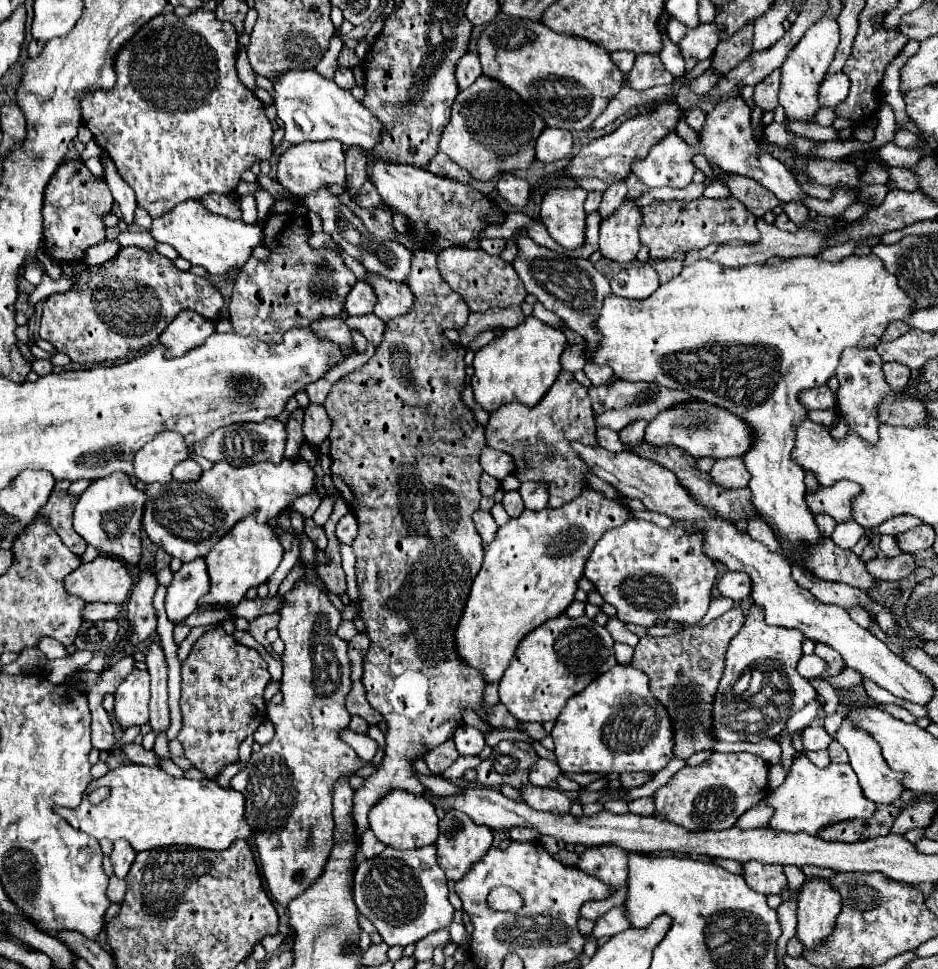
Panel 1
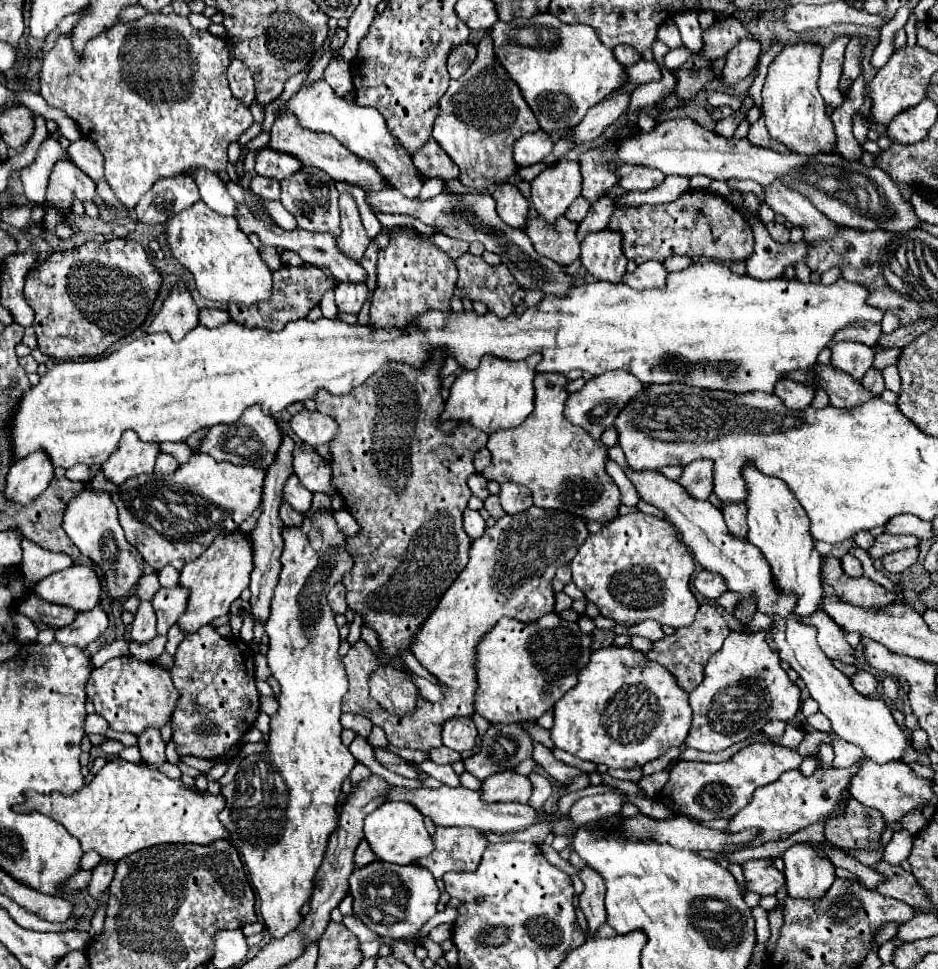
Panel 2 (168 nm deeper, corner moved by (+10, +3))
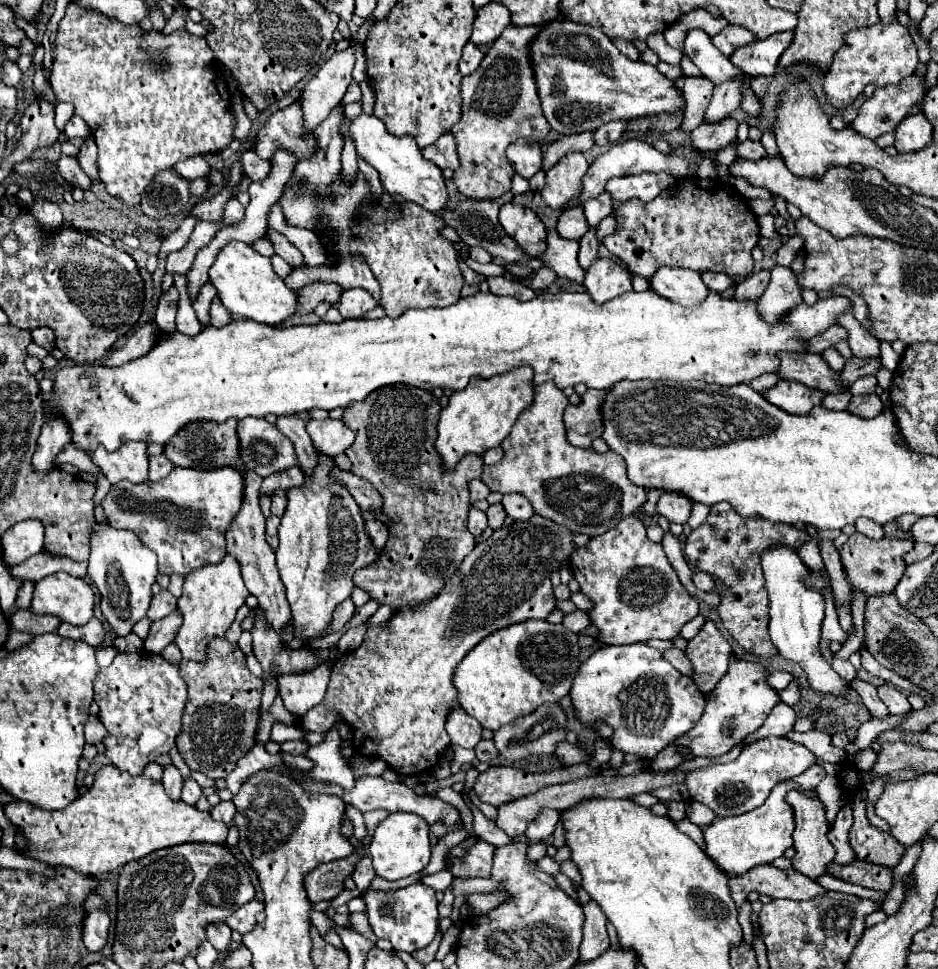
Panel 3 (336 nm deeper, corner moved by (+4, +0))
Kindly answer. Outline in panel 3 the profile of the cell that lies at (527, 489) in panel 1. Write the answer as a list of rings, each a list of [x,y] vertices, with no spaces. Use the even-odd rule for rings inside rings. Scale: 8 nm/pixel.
[[[508,493],[508,495],[504,495],[502,505],[504,505],[508,517],[512,517],[512,519],[516,519],[516,521],[518,521],[518,519],[524,521],[524,519],[530,519],[530,517],[534,515],[532,503],[530,503],[522,493]]]

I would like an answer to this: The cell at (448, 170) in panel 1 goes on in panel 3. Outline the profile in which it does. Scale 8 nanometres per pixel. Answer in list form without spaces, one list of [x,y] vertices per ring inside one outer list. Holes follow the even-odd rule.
[[[444,133],[436,143],[428,145],[422,149],[424,159],[432,161],[434,165],[438,165],[440,169],[452,169],[456,171],[458,165],[458,155],[456,155],[456,145],[450,133]]]

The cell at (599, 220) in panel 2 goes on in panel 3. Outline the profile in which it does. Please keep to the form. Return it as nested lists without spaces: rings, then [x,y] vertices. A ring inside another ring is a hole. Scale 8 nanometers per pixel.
[[[592,227],[586,235],[582,235],[580,239],[580,251],[578,251],[578,261],[580,265],[586,269],[590,267],[592,259],[596,259],[598,255],[598,247],[600,247],[600,241],[596,237],[596,227]]]

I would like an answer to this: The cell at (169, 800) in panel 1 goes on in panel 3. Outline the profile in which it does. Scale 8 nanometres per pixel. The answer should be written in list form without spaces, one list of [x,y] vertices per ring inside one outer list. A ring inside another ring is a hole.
[[[112,763],[104,765],[94,775],[94,785],[62,811],[46,811],[26,801],[14,801],[4,807],[4,813],[28,839],[28,857],[56,867],[70,867],[82,875],[112,873],[156,849],[182,843],[226,843],[228,837],[228,825],[214,821],[208,811],[174,801],[164,793],[162,783],[144,775],[130,777]]]

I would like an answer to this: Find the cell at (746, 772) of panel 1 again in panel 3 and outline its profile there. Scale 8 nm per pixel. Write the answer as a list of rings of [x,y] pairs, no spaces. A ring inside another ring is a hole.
[[[764,737],[744,747],[740,757],[732,763],[686,771],[684,785],[688,787],[692,801],[710,807],[718,817],[742,815],[746,811],[760,807],[776,783],[804,773],[814,763],[816,763],[816,755],[804,745],[794,743],[786,737]]]

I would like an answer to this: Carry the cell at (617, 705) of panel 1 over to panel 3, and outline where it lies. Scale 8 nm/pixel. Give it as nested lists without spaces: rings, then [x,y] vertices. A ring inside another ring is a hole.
[[[646,643],[604,645],[594,651],[576,675],[570,699],[576,719],[584,727],[594,731],[598,721],[614,727],[608,739],[612,751],[634,755],[640,761],[654,759],[672,741],[686,735],[700,721],[706,703],[692,679],[674,669],[658,649]]]

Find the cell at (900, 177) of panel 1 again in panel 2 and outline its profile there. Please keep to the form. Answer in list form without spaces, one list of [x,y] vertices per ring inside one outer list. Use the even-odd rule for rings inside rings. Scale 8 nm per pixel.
[[[762,118],[750,126],[750,130],[748,130],[748,136],[746,136],[746,138],[748,138],[748,140],[750,140],[750,144],[754,144],[754,146],[772,148],[772,150],[776,150],[776,152],[788,152],[784,144],[780,144],[780,142],[776,142],[776,140],[772,140],[772,138],[770,138],[770,134],[768,134],[768,130],[766,130],[766,126],[764,126]]]

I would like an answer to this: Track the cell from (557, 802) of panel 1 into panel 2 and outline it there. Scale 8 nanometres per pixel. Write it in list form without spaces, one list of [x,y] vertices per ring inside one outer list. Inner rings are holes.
[[[498,772],[482,780],[480,796],[486,802],[522,802],[532,794],[532,784],[528,776],[520,776],[516,772]]]

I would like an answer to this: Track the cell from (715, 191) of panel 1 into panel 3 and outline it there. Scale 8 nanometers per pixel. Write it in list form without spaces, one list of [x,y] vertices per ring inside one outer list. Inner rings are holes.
[[[760,269],[760,271],[744,277],[738,283],[734,297],[738,297],[738,299],[758,299],[764,293],[764,289],[768,287],[768,283],[770,283],[770,271]]]

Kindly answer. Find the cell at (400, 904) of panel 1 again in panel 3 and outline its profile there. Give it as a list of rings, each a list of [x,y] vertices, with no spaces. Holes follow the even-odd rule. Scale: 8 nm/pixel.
[[[412,883],[396,891],[366,891],[362,897],[366,903],[366,915],[372,931],[378,939],[392,943],[396,951],[414,953],[432,943],[438,929],[438,899],[432,887],[424,883]]]

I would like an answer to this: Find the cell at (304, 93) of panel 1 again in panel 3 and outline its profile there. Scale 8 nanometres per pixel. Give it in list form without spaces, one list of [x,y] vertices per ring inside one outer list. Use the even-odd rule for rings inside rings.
[[[360,113],[354,119],[348,119],[344,115],[340,123],[340,135],[342,139],[354,141],[356,155],[380,173],[380,181],[390,195],[400,195],[406,201],[418,203],[428,211],[438,211],[446,207],[448,193],[442,179],[442,171],[434,163],[422,159],[422,153],[412,137],[396,137],[388,133],[386,123],[376,115],[368,115],[368,113]]]

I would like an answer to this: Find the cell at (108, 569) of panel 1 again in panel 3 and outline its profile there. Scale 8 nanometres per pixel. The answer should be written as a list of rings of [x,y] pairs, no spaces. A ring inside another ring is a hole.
[[[54,573],[36,583],[30,609],[56,615],[60,621],[84,625],[94,617],[94,589],[80,577]]]

